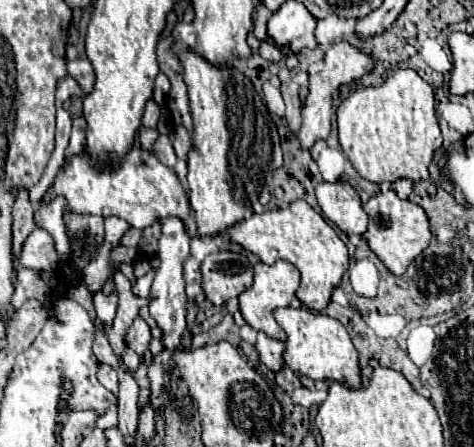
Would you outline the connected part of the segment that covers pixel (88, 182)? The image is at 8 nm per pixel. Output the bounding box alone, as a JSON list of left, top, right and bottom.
[43,146,191,230]

